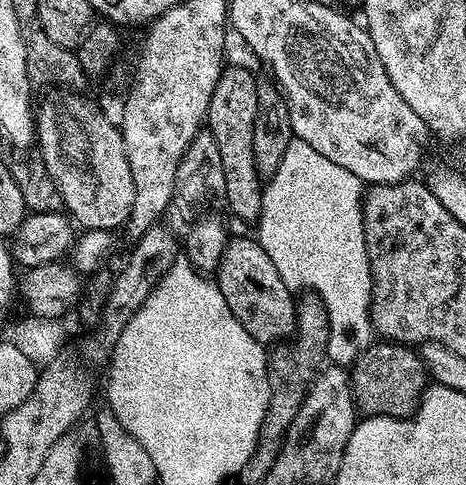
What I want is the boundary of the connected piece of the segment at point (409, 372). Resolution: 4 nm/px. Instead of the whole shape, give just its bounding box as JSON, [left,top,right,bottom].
[349,339,429,418]

